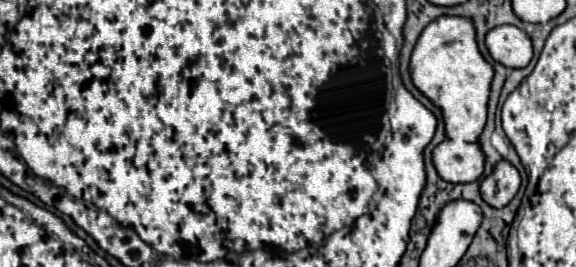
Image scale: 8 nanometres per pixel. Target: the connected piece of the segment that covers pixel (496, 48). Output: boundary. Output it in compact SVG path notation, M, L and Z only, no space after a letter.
M497 26L487 34L485 42L493 60L507 68L525 68L533 58L531 38L517 26Z

